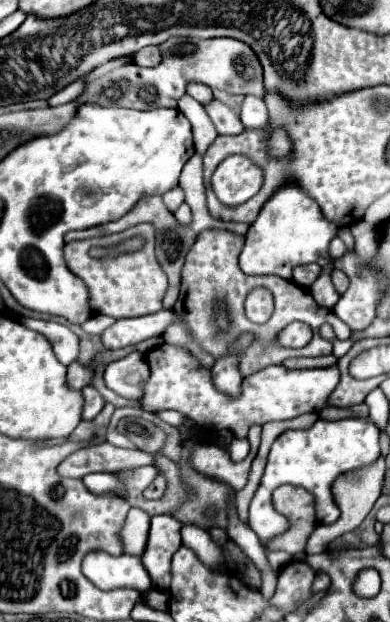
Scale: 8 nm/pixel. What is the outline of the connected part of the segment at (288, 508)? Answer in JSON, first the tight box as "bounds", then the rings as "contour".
{"bounds":[266,487,316,555],"contour":[[[282,487],[280,495],[278,509],[288,517],[290,529],[284,535],[276,535],[272,541],[268,541],[266,551],[286,551],[296,555],[304,551],[304,545],[316,527],[312,495],[300,487]]]}

